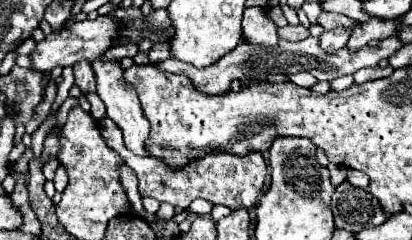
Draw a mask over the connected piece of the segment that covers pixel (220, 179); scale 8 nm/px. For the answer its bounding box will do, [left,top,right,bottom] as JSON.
[99,118,267,210]

